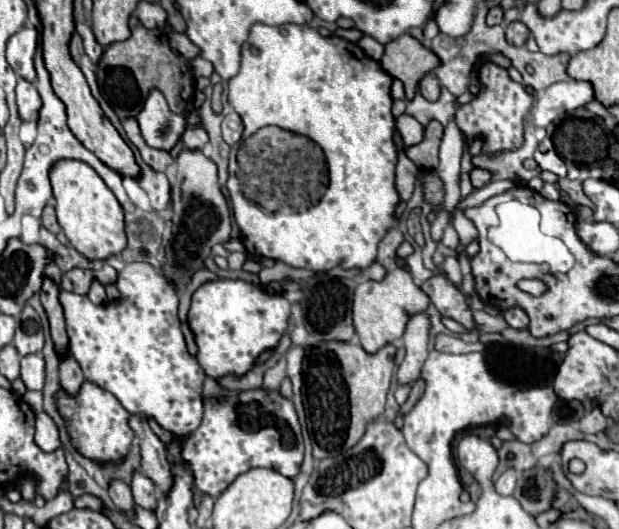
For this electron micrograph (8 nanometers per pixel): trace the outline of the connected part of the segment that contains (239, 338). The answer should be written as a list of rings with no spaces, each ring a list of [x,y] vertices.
[[[218,278],[206,282],[192,294],[188,312],[188,326],[198,344],[196,360],[212,378],[226,374],[242,376],[254,366],[260,352],[278,346],[288,328],[288,318],[290,302],[280,292],[268,294],[262,286],[244,280]]]

